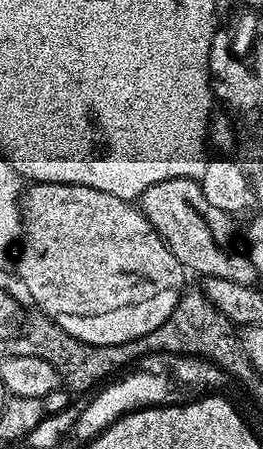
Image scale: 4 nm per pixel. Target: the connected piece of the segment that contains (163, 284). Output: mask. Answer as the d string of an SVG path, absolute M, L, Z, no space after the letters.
M38 181L22 192L21 240L16 257L22 287L29 292L36 308L54 319L64 314L106 314L127 304L140 303L157 291L180 290L187 278L186 270L136 204L82 185Z

